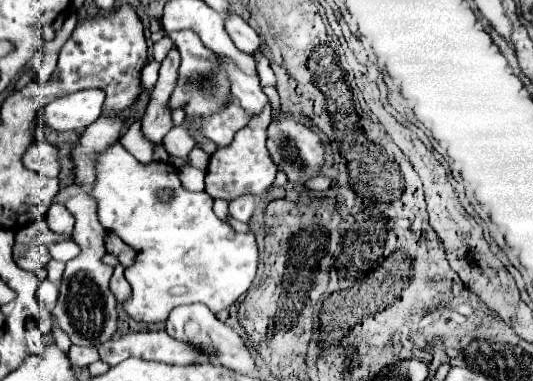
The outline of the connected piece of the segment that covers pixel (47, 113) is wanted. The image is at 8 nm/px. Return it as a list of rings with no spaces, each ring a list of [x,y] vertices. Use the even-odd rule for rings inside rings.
[[[84,89],[54,99],[40,109],[40,121],[54,131],[82,131],[102,113],[104,91]]]

